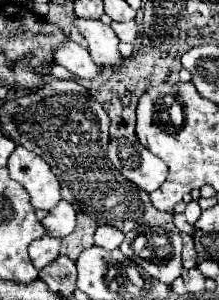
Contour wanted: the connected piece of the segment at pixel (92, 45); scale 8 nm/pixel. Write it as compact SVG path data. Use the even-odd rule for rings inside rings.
M75 19L73 23L77 31L85 37L87 49L97 65L115 67L121 63L121 53L117 51L119 39L109 25L97 19Z

